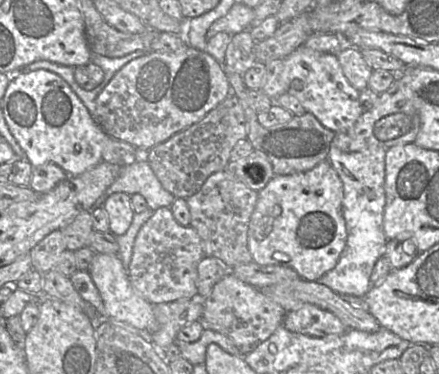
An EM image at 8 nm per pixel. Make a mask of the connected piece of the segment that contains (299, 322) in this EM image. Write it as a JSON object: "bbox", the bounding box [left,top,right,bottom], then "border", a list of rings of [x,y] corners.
{"bbox":[282,304,349,337],"border":[[[310,304],[288,311],[282,326],[291,332],[315,337],[343,334],[349,330],[334,313]]]}

